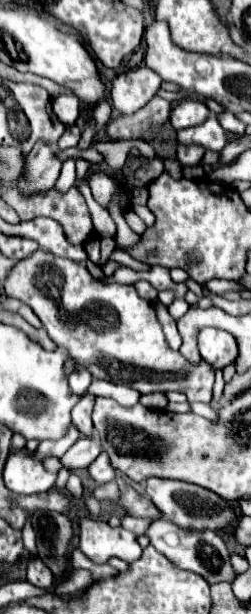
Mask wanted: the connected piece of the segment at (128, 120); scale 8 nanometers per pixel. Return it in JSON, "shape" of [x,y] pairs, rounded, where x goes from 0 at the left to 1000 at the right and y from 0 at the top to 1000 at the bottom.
{"shape":[[[610,158],[570,178],[522,187],[474,187],[434,197],[426,223],[442,230],[498,230],[498,226],[578,226],[602,210],[633,210],[673,194],[681,171],[641,158]]]}

